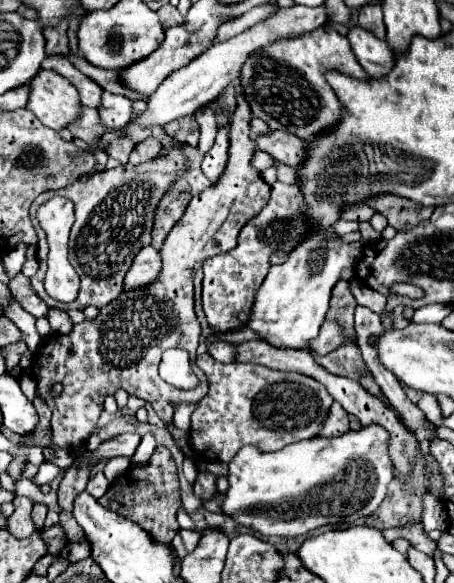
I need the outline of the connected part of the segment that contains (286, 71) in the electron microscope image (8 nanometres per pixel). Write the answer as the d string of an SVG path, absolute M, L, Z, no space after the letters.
M320 27L300 37L276 39L264 49L258 49L244 63L238 79L254 117L260 117L270 129L284 129L300 139L310 139L322 129L332 127L340 117L340 103L324 79L328 69L342 71L350 77L368 77L356 61L348 39L334 29Z

